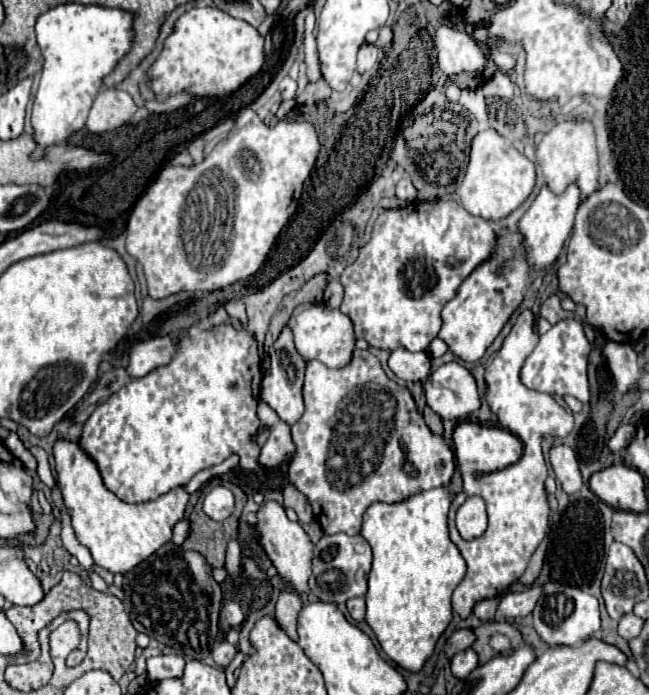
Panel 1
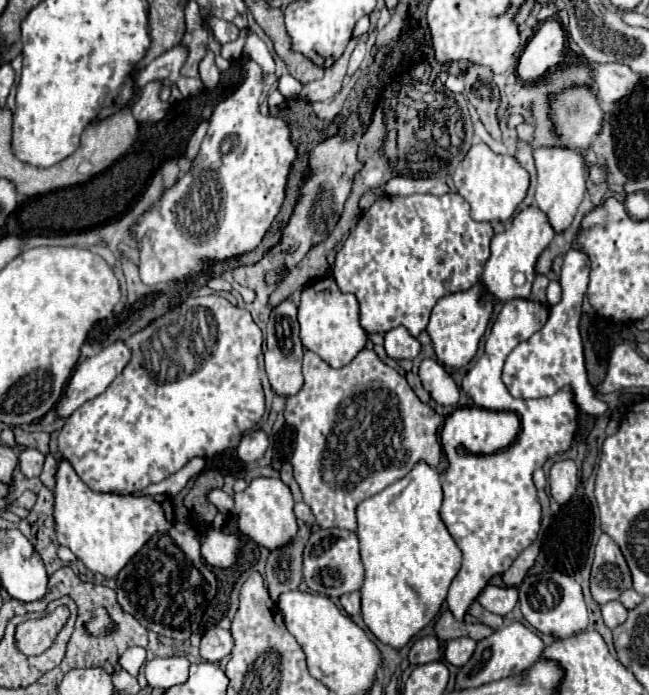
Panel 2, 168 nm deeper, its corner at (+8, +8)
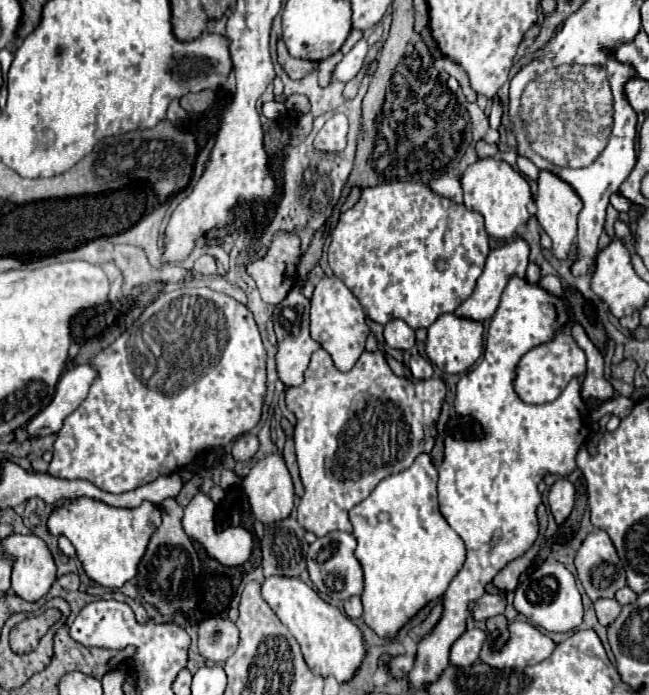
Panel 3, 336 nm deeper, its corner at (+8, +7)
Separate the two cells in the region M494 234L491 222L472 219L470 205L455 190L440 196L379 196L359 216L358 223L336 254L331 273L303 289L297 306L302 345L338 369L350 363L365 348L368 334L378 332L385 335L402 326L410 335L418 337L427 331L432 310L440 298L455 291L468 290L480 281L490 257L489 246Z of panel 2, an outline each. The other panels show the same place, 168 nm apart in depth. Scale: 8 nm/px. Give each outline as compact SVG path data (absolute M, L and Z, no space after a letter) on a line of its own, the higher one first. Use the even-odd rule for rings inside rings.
M452 190L451 193L435 196L432 194L414 194L412 196L398 197L390 195L381 195L379 199L367 210L361 213L358 223L351 229L347 240L343 242L343 246L336 254L336 261L331 267L331 275L335 278L336 285L342 293L351 293L358 299L359 304L359 321L360 327L366 334L374 334L375 332L384 334L397 326L402 326L408 330L408 333L414 337L418 337L423 331L427 331L429 318L432 310L440 298L451 294L455 291L464 291L471 288L472 285L480 281L484 270L484 265L490 257L490 242L494 235L491 222L473 220L470 215L470 205L458 192Z
M331 274L303 289L297 306L297 320L299 338L305 350L318 354L332 368L346 366L365 348L368 336L360 327L358 299L351 293L340 292Z

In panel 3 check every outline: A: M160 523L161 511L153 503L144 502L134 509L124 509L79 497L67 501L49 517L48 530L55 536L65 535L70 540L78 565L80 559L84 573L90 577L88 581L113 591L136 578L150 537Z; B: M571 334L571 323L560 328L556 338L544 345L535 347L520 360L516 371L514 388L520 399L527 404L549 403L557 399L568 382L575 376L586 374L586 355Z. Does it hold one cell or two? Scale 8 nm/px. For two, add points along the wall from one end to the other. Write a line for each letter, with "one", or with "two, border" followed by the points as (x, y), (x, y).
A: one
B: one

